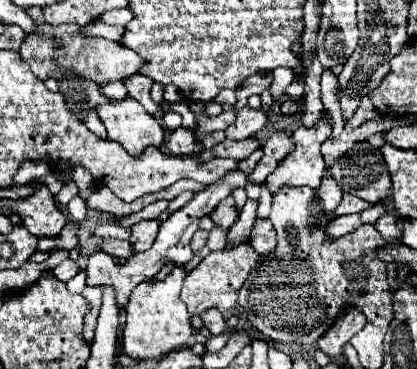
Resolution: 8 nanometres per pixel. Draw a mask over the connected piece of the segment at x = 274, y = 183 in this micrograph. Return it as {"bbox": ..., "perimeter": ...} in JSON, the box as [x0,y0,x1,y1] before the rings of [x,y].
{"bbox":[265,110,331,192],"perimeter":[[[327,110],[323,112],[323,122],[319,126],[311,128],[297,128],[291,136],[295,142],[291,154],[279,166],[267,176],[265,184],[269,192],[279,190],[281,186],[311,186],[319,188],[321,178],[323,178],[323,156],[321,156],[321,144],[329,138],[331,134],[331,116]]]}

